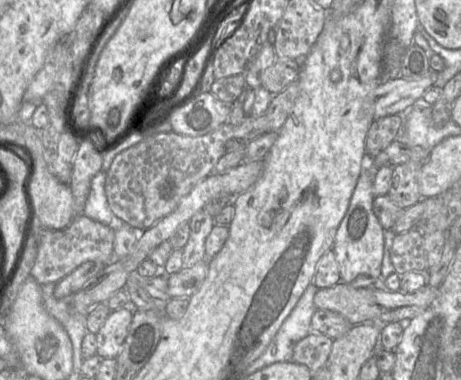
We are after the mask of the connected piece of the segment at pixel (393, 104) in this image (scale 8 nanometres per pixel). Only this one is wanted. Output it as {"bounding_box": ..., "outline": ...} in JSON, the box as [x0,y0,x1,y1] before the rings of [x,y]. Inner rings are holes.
{"bounding_box":[373,72,436,119],"outline":[[[436,72],[421,79],[384,79],[373,91],[374,119],[406,113],[436,81]]]}

